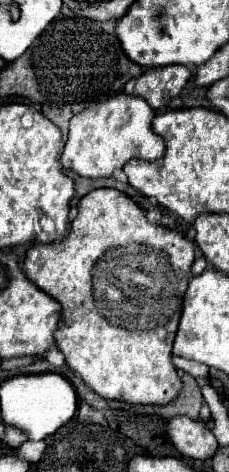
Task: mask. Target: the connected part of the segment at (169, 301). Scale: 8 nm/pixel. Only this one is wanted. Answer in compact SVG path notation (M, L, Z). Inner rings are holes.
M98 188L98 190L92 190L88 192L80 204L78 204L78 216L74 218L72 226L70 226L70 232L64 240L56 242L54 246L52 244L34 244L28 252L26 252L26 260L24 260L24 272L26 276L36 284L40 286L40 290L44 290L46 294L50 294L54 300L58 300L62 304L62 324L56 332L56 346L62 350L62 354L66 356L66 364L76 370L80 374L80 378L102 398L108 398L108 400L122 400L122 402L128 402L128 404L144 404L144 406L166 406L170 404L182 390L182 380L178 376L178 370L172 366L170 362L170 354L172 354L172 342L174 342L174 336L176 336L176 328L178 328L178 320L180 320L180 312L182 312L182 298L184 298L184 292L186 292L186 286L188 286L188 280L190 280L190 266L196 258L196 246L194 242L190 242L182 232L176 232L176 230L170 230L170 228L164 228L164 226L158 226L158 224L150 224L146 220L146 214L144 210L132 200L128 198L124 192L120 190L112 190L112 188ZM108 252L120 252L118 256L114 256L114 290L104 290L102 292L102 302L98 302L96 294L94 294L94 270L98 266L100 260L108 258Z

